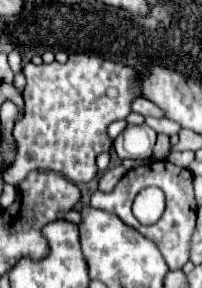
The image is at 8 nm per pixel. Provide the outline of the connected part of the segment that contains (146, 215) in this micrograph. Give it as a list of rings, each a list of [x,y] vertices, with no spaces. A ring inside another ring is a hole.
[[[145,188],[133,202],[133,214],[143,224],[155,224],[165,210],[165,198],[159,188]]]

